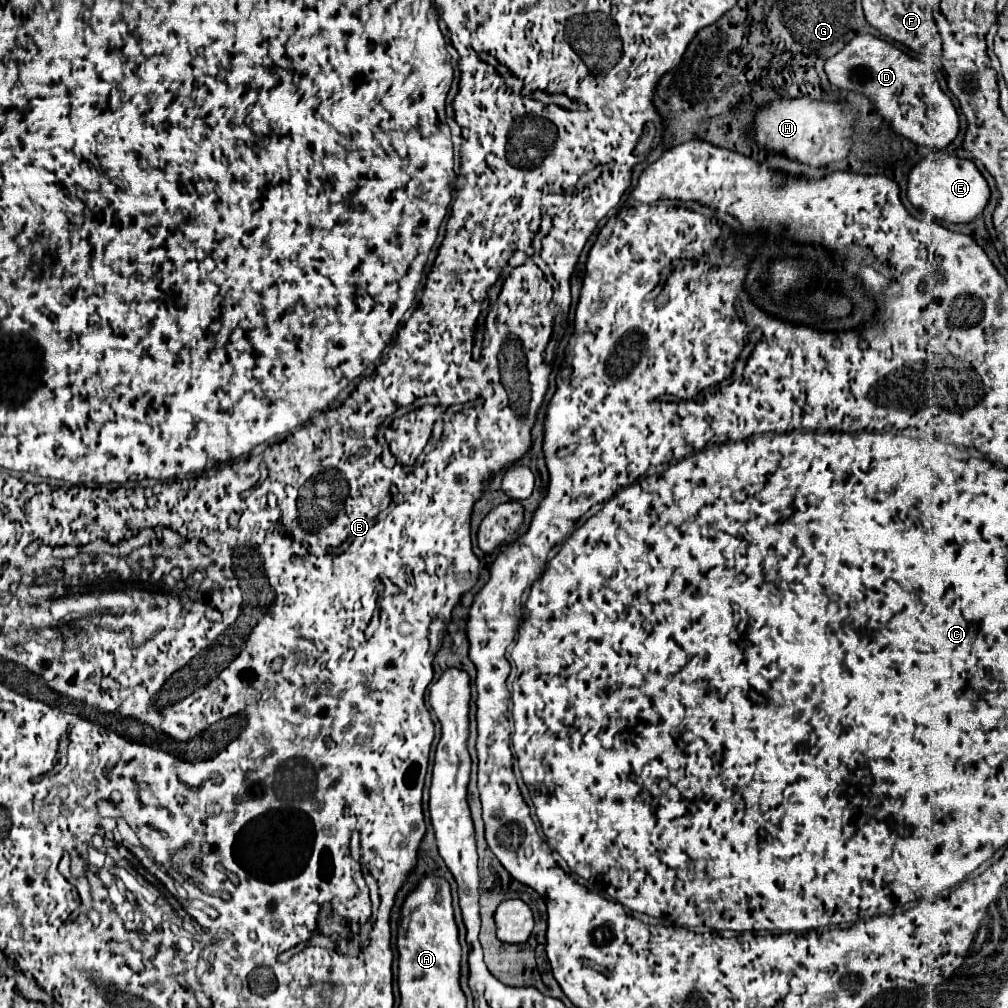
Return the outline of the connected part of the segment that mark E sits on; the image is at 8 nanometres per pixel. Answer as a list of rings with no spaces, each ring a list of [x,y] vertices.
[[[928,156],[916,164],[908,176],[908,200],[926,210],[934,220],[966,224],[978,218],[990,200],[990,188],[972,160],[956,156]]]

